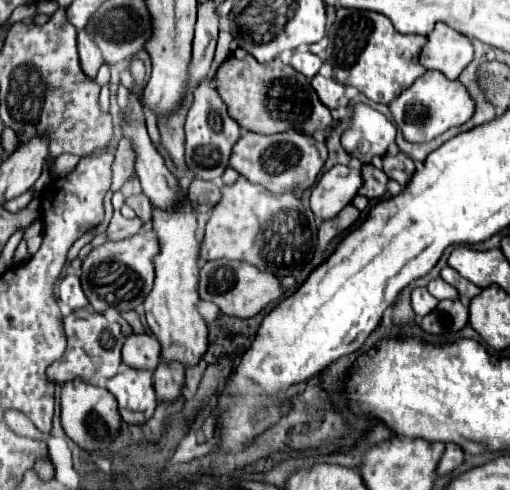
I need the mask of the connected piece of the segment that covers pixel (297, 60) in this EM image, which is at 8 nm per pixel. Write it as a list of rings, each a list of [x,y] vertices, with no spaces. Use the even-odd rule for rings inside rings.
[[[296,49],[296,51],[292,53],[290,65],[292,65],[298,73],[306,75],[308,79],[312,79],[312,77],[318,73],[318,69],[320,69],[322,61],[320,61],[320,57],[312,55],[312,53],[310,53],[310,51],[306,51],[306,49]]]

